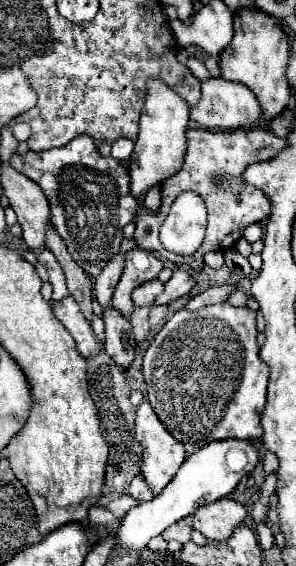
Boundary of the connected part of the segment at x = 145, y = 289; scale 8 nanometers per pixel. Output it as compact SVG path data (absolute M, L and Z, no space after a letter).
M152 279L152 281L146 281L142 285L138 285L134 291L132 291L132 301L134 305L152 305L152 301L164 291L164 285L158 281L158 279Z

